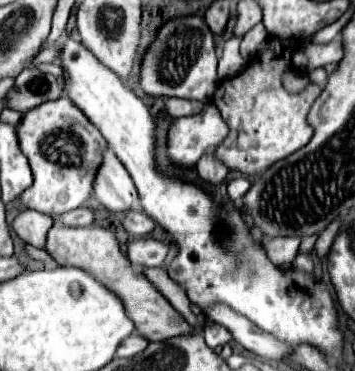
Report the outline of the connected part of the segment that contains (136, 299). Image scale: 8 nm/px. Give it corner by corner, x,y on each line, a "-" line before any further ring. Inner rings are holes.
55,222
53,228
47,234
47,246
49,254
63,266
77,266
83,270
93,272
95,278
101,278
109,290
115,294
121,294
121,300
125,302
125,308
129,310
129,318
137,322
137,332
151,342
163,342
175,336
193,334
195,328
185,322
185,318
159,294
159,290
139,272
135,272
129,264
129,260
123,256
119,242
115,234
109,228
103,226
85,226
85,228
71,228
61,222

